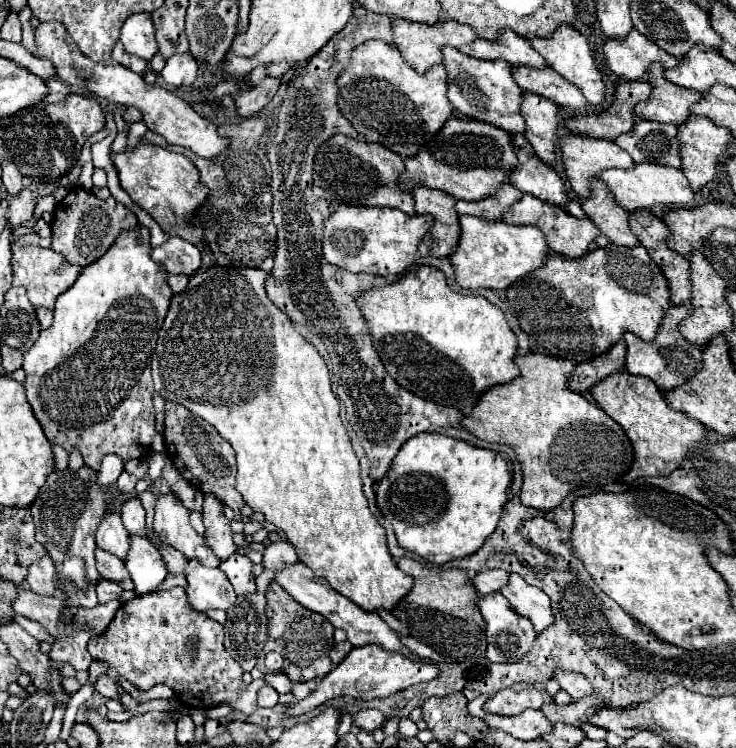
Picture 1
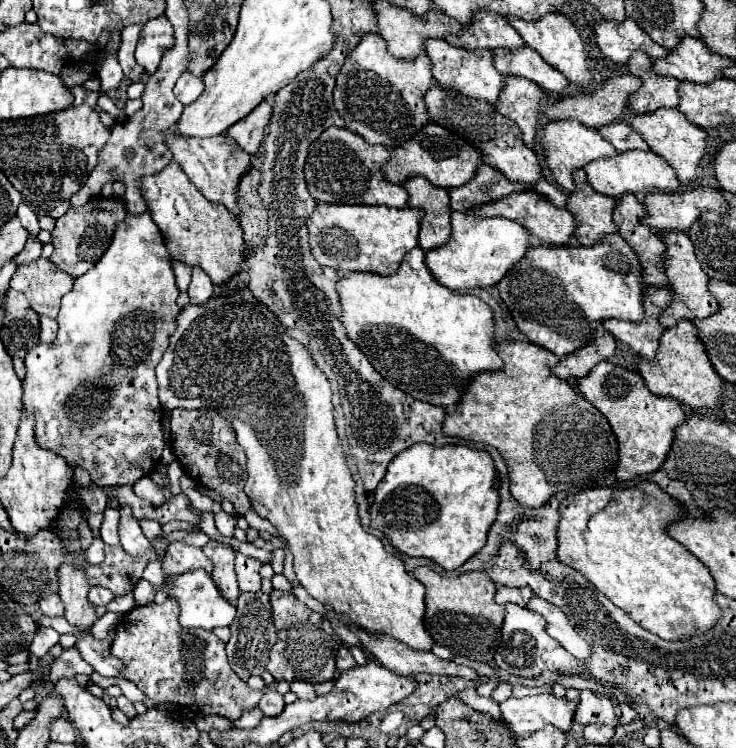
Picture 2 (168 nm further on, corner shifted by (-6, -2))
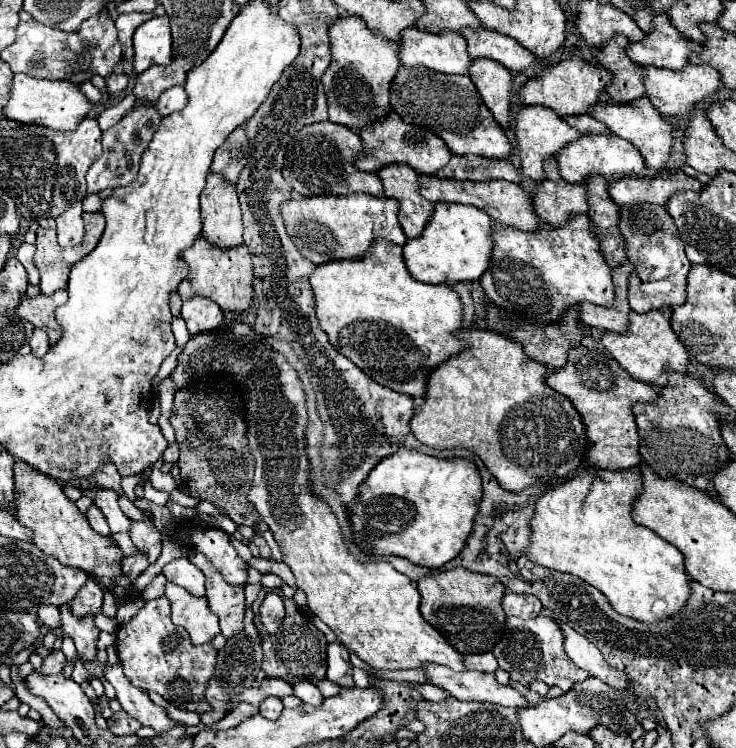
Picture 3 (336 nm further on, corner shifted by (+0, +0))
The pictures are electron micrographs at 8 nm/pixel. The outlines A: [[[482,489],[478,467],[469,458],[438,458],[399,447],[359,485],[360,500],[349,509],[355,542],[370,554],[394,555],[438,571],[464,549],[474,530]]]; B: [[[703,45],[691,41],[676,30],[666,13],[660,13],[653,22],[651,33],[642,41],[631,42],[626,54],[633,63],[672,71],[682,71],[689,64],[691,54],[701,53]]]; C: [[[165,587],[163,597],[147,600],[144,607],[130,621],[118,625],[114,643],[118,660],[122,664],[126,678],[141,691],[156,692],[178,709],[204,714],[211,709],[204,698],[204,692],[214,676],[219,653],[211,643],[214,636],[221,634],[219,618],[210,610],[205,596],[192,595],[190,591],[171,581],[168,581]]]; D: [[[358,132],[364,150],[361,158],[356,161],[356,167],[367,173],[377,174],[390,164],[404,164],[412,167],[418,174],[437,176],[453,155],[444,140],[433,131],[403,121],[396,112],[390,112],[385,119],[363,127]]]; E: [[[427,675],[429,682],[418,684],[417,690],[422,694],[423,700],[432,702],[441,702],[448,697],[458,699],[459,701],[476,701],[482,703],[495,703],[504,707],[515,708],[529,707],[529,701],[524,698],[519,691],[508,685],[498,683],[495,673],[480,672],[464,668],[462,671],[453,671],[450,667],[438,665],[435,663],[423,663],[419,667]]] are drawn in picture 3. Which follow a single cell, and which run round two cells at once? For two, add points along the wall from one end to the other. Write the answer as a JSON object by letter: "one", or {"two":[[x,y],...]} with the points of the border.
{"A":"one","B":"one","C":{"two":[[162,597],[170,606],[170,619],[179,625],[196,645],[210,642]]},"D":"one","E":{"two":[[429,682],[431,681],[443,687],[451,695]]}}

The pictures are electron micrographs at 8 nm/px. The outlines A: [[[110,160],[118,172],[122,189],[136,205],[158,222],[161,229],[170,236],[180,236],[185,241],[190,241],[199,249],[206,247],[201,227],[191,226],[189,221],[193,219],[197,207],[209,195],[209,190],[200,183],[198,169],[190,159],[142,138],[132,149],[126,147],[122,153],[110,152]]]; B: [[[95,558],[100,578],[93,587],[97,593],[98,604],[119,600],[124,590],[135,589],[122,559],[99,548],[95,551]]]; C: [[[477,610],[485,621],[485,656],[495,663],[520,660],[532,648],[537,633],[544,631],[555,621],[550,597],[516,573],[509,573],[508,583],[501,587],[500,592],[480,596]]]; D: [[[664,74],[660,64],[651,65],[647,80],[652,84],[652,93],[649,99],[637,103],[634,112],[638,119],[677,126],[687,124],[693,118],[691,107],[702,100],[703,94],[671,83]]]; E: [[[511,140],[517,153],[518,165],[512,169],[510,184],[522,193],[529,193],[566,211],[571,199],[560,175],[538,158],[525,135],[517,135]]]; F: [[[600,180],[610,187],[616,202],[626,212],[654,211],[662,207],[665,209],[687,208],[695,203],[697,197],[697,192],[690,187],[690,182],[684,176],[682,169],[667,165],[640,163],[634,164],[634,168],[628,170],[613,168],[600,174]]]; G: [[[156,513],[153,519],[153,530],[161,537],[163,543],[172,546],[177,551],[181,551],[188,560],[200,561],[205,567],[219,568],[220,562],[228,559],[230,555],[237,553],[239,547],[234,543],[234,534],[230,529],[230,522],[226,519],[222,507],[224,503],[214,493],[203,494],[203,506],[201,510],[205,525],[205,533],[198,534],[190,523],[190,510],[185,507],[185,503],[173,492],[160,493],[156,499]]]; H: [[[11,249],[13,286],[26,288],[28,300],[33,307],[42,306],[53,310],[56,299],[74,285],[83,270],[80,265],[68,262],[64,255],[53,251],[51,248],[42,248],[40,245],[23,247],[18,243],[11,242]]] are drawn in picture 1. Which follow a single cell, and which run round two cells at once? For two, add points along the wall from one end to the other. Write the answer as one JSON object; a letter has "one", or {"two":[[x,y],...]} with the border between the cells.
{"A":"one","B":{"two":[[100,577],[115,580],[125,589]]},"C":{"two":[[501,592],[509,605],[531,623],[536,633]]},"D":"one","E":"one","F":"one","G":{"two":[[203,535],[210,549],[221,560]]},"H":"one"}

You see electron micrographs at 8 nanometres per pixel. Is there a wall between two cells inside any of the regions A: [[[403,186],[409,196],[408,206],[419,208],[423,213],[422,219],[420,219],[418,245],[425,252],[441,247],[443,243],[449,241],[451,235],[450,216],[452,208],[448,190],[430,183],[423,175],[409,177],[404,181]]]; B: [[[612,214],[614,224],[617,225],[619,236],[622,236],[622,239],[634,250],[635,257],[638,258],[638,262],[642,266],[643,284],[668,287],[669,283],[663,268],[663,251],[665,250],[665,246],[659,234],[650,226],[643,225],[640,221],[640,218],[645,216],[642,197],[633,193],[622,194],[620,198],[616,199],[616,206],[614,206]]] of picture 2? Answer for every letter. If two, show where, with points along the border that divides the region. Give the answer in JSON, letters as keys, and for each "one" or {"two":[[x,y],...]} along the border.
{"A":"one","B":"one"}

